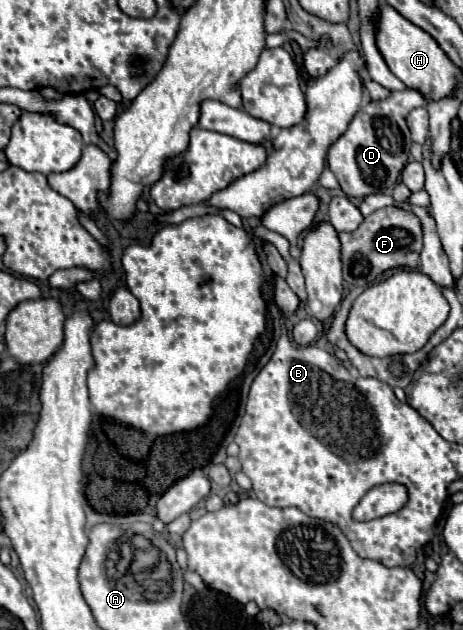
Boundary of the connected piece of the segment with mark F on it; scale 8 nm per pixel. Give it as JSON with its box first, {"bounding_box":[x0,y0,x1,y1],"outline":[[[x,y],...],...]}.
{"bounding_box":[340,205,424,287],"outline":[[[396,205],[376,209],[374,213],[364,217],[356,231],[340,233],[344,281],[356,287],[370,287],[388,269],[416,269],[424,245],[422,239],[422,223],[414,213],[404,211]]]}

